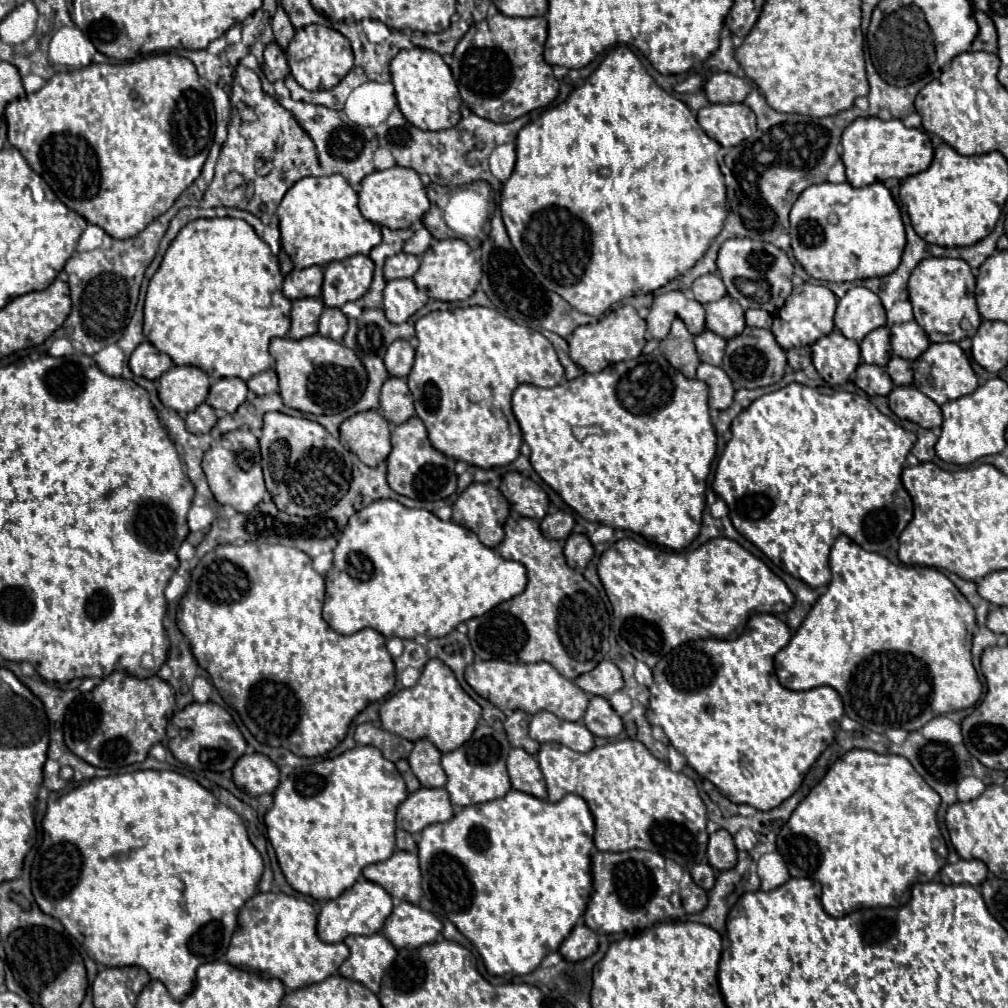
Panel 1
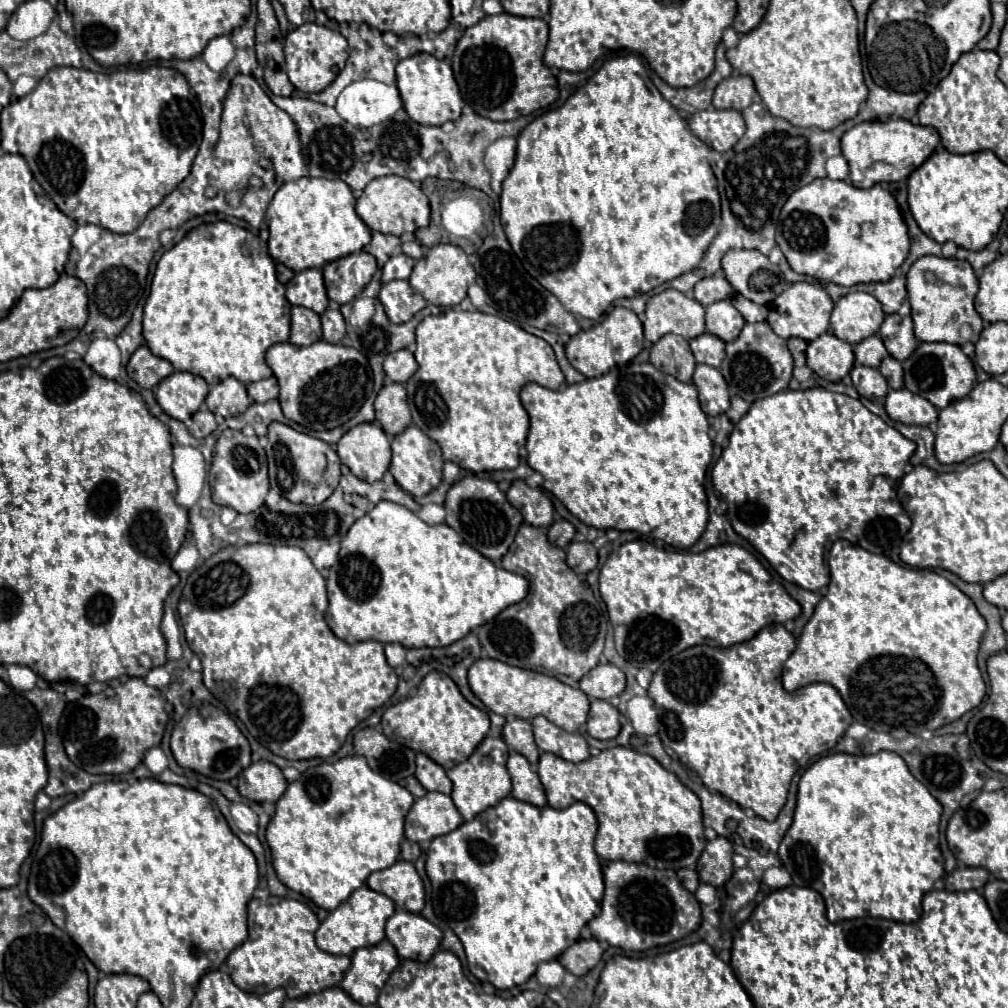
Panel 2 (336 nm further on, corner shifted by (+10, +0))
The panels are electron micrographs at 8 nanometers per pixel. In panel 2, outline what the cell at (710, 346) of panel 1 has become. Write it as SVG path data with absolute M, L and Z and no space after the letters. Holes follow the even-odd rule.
M703 333L695 339L691 339L689 345L691 345L691 351L693 351L697 363L719 367L725 357L725 343L721 339L717 339L715 335Z

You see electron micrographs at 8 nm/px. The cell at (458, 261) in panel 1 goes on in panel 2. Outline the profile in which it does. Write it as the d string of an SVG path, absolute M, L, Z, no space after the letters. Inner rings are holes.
M439 243L435 247L431 247L425 253L425 257L421 257L415 263L409 283L415 291L421 291L421 295L425 297L427 303L439 305L439 307L453 307L453 305L459 305L467 297L467 287L471 283L475 283L475 277L477 277L477 273L461 247L451 245L451 243Z

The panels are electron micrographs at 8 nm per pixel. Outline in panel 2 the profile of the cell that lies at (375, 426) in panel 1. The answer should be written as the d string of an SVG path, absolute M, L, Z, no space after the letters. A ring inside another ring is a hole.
M359 423L339 439L337 455L353 475L373 483L389 469L391 447L379 423Z

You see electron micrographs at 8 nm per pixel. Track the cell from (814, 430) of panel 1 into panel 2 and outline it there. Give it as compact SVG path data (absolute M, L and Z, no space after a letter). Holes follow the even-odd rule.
M813 387L813 389L805 389L805 391L785 389L785 391L779 391L771 397L757 399L749 407L749 411L741 417L741 421L735 425L733 433L729 435L729 443L723 449L723 455L719 457L719 461L715 463L715 467L711 471L711 479L713 479L715 489L721 493L721 497L727 503L727 517L729 517L733 529L743 539L747 539L771 563L771 567L785 581L795 583L795 585L809 589L809 591L819 591L819 589L827 587L827 583L829 583L825 553L829 551L829 547L837 539L849 539L851 543L861 543L865 547L865 551L873 551L873 553L879 553L879 555L883 553L887 557L891 557L895 553L895 561L899 561L897 553L899 553L899 547L901 547L901 539L905 537L905 533L911 527L911 519L897 499L897 487L899 487L899 481L905 473L905 465L907 465L909 457L913 455L913 451L915 451L915 443L911 439L903 437L897 429L887 425L881 417L877 417L869 409L865 409L861 401L851 399L849 395L833 393L833 391L827 391L823 387Z

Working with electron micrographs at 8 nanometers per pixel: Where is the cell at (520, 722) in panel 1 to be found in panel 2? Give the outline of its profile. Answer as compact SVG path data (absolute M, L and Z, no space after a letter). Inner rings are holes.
M507 717L507 723L503 725L503 739L509 749L525 755L529 763L535 767L539 759L539 749L533 741L533 731L531 731L531 721L519 719L519 717Z

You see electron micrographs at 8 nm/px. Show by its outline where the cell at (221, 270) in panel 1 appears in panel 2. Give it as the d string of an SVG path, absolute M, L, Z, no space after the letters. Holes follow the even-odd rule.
M217 221L191 229L159 259L151 293L143 307L143 337L153 355L167 359L177 371L201 375L209 387L227 377L251 383L273 375L265 363L265 351L289 339L289 311L291 305L285 299L285 287L277 281L275 263L267 253L267 245L243 227Z

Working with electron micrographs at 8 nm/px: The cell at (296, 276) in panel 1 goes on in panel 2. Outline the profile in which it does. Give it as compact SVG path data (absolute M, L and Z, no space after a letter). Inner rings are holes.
M305 269L295 273L295 277L287 283L287 301L291 305L313 309L321 315L329 303L321 269Z

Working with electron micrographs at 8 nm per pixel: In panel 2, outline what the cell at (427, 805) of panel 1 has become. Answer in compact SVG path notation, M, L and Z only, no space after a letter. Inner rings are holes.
M427 793L415 799L405 817L405 837L413 843L431 841L437 835L445 835L463 823L451 797L445 793Z

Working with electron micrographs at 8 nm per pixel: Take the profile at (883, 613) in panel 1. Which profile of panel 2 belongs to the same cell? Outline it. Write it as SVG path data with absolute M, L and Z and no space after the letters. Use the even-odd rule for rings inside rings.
M839 539L833 543L827 563L829 563L829 571L831 571L827 595L817 603L811 619L807 621L807 625L801 631L801 637L797 641L795 651L787 657L785 667L783 667L783 687L787 691L795 691L799 687L805 687L805 685L817 683L817 681L829 683L839 691L839 695L843 697L845 705L849 707L849 711L857 723L867 725L873 731L891 731L891 729L903 727L913 735L921 733L923 729L935 731L935 729L939 729L951 721L957 721L961 715L975 709L983 701L985 681L983 681L979 667L977 667L977 651L979 651L979 641L985 633L985 619L981 617L981 613L977 611L977 607L973 605L973 601L965 593L961 593L945 577L941 577L929 569L913 569L913 567L898 565L883 555L875 555L875 553L869 553L861 547L855 547L845 539Z

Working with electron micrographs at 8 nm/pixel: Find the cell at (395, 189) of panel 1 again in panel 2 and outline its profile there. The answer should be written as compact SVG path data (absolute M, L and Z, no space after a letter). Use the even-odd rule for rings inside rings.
M385 175L385 177L373 179L363 189L363 195L357 199L357 215L367 223L369 229L399 237L399 235L403 235L407 231L413 233L415 229L429 225L429 199L407 177Z

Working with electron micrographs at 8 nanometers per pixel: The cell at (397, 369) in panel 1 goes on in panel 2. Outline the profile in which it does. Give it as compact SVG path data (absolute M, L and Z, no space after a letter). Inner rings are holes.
M401 349L395 353L389 353L383 363L385 375L395 381L395 383L405 383L415 371L417 371L417 361L409 349Z

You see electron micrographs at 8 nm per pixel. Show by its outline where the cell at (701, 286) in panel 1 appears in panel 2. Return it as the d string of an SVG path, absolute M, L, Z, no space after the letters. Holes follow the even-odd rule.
M719 275L719 277L705 277L701 279L695 289L693 289L693 295L695 299L701 303L701 305L709 305L709 303L715 303L715 301L721 301L721 299L731 299L733 297L733 289L729 285L729 281Z

